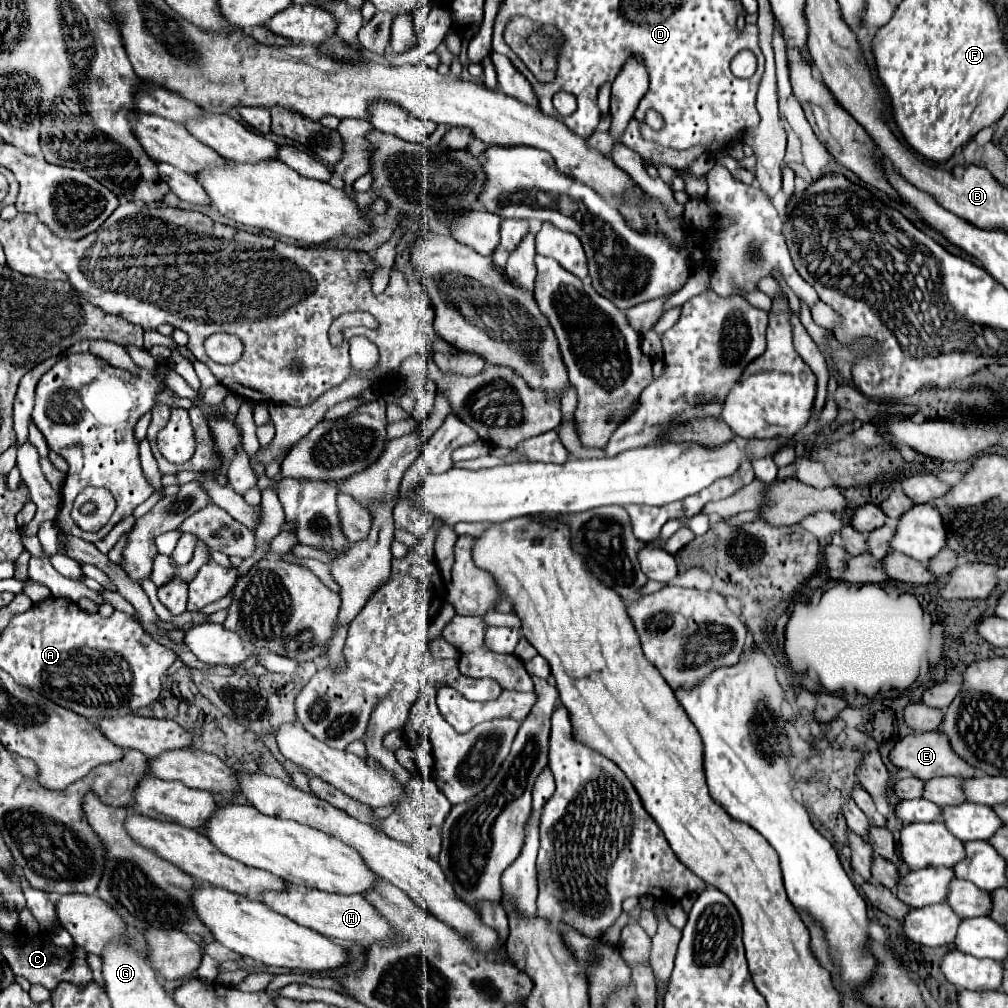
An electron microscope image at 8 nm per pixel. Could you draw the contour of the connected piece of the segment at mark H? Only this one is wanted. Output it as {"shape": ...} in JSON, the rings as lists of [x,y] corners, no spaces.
{"shape":[[[285,883],[283,891],[265,891],[263,895],[263,903],[301,923],[303,927],[309,927],[329,939],[337,939],[343,943],[357,943],[361,947],[369,947],[377,941],[389,943],[393,939],[393,931],[389,921],[369,903],[365,901],[363,895],[341,895],[341,893],[325,893],[319,889],[309,889],[303,885],[293,885],[293,883]]]}

